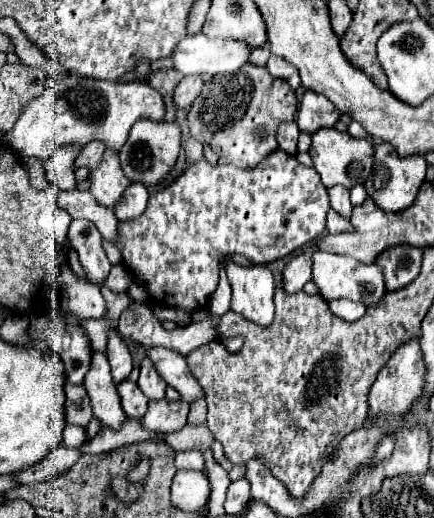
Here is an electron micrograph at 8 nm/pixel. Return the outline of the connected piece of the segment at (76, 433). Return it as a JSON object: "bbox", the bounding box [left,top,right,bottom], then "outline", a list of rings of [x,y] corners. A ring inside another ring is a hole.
{"bbox":[63,424,85,448],"outline":[[[67,424],[63,431],[63,444],[73,448],[83,443],[85,443],[85,429],[81,426]]]}

